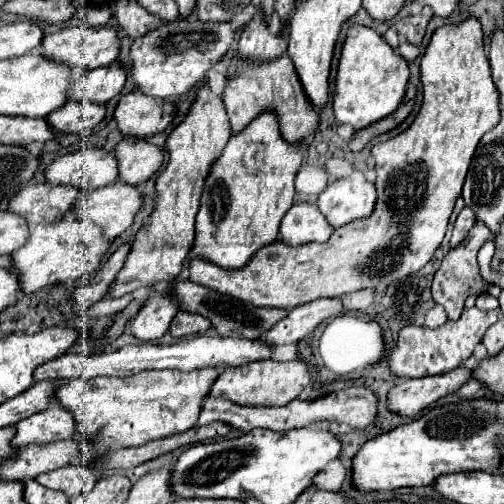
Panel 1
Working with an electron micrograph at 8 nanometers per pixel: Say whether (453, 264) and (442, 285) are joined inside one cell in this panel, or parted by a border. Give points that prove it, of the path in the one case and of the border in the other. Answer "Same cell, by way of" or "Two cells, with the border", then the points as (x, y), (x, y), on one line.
Same cell, by way of (451, 277)

